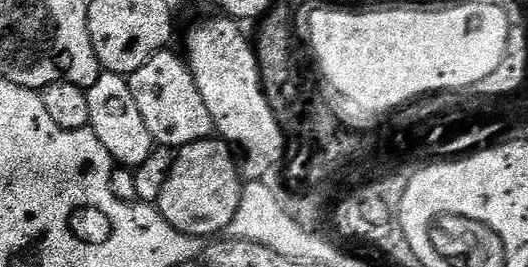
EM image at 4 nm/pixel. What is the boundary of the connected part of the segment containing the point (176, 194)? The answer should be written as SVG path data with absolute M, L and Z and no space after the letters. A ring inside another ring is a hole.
M217 136L192 142L176 151L167 184L163 184L163 192L155 204L171 228L202 240L212 239L217 236L212 234L220 230L228 231L231 220L235 220L243 189L243 175L233 154L234 147Z

